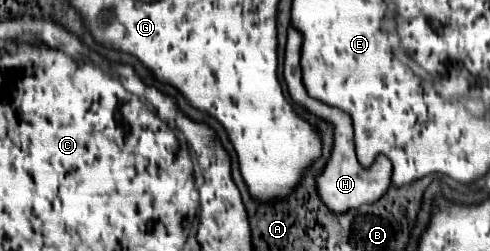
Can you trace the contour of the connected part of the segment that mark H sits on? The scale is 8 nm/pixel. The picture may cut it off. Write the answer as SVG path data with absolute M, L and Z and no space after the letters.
M289 28L287 48L285 48L285 68L283 68L283 78L285 78L285 84L287 84L287 92L289 92L289 96L291 96L293 102L297 102L299 106L303 106L313 116L317 116L321 120L327 120L333 126L333 148L331 148L331 154L329 154L327 164L321 170L321 174L315 176L317 196L337 216L347 214L349 210L355 210L355 208L359 208L363 204L375 204L375 202L381 200L381 196L389 188L389 182L391 182L391 162L387 162L387 158L377 158L375 166L371 166L371 168L359 166L359 162L355 158L355 148L353 148L351 118L347 118L347 114L343 114L341 110L331 110L331 106L323 106L321 102L315 102L313 98L307 98L305 86L301 82L299 46L301 46L299 32L295 32L293 28Z

